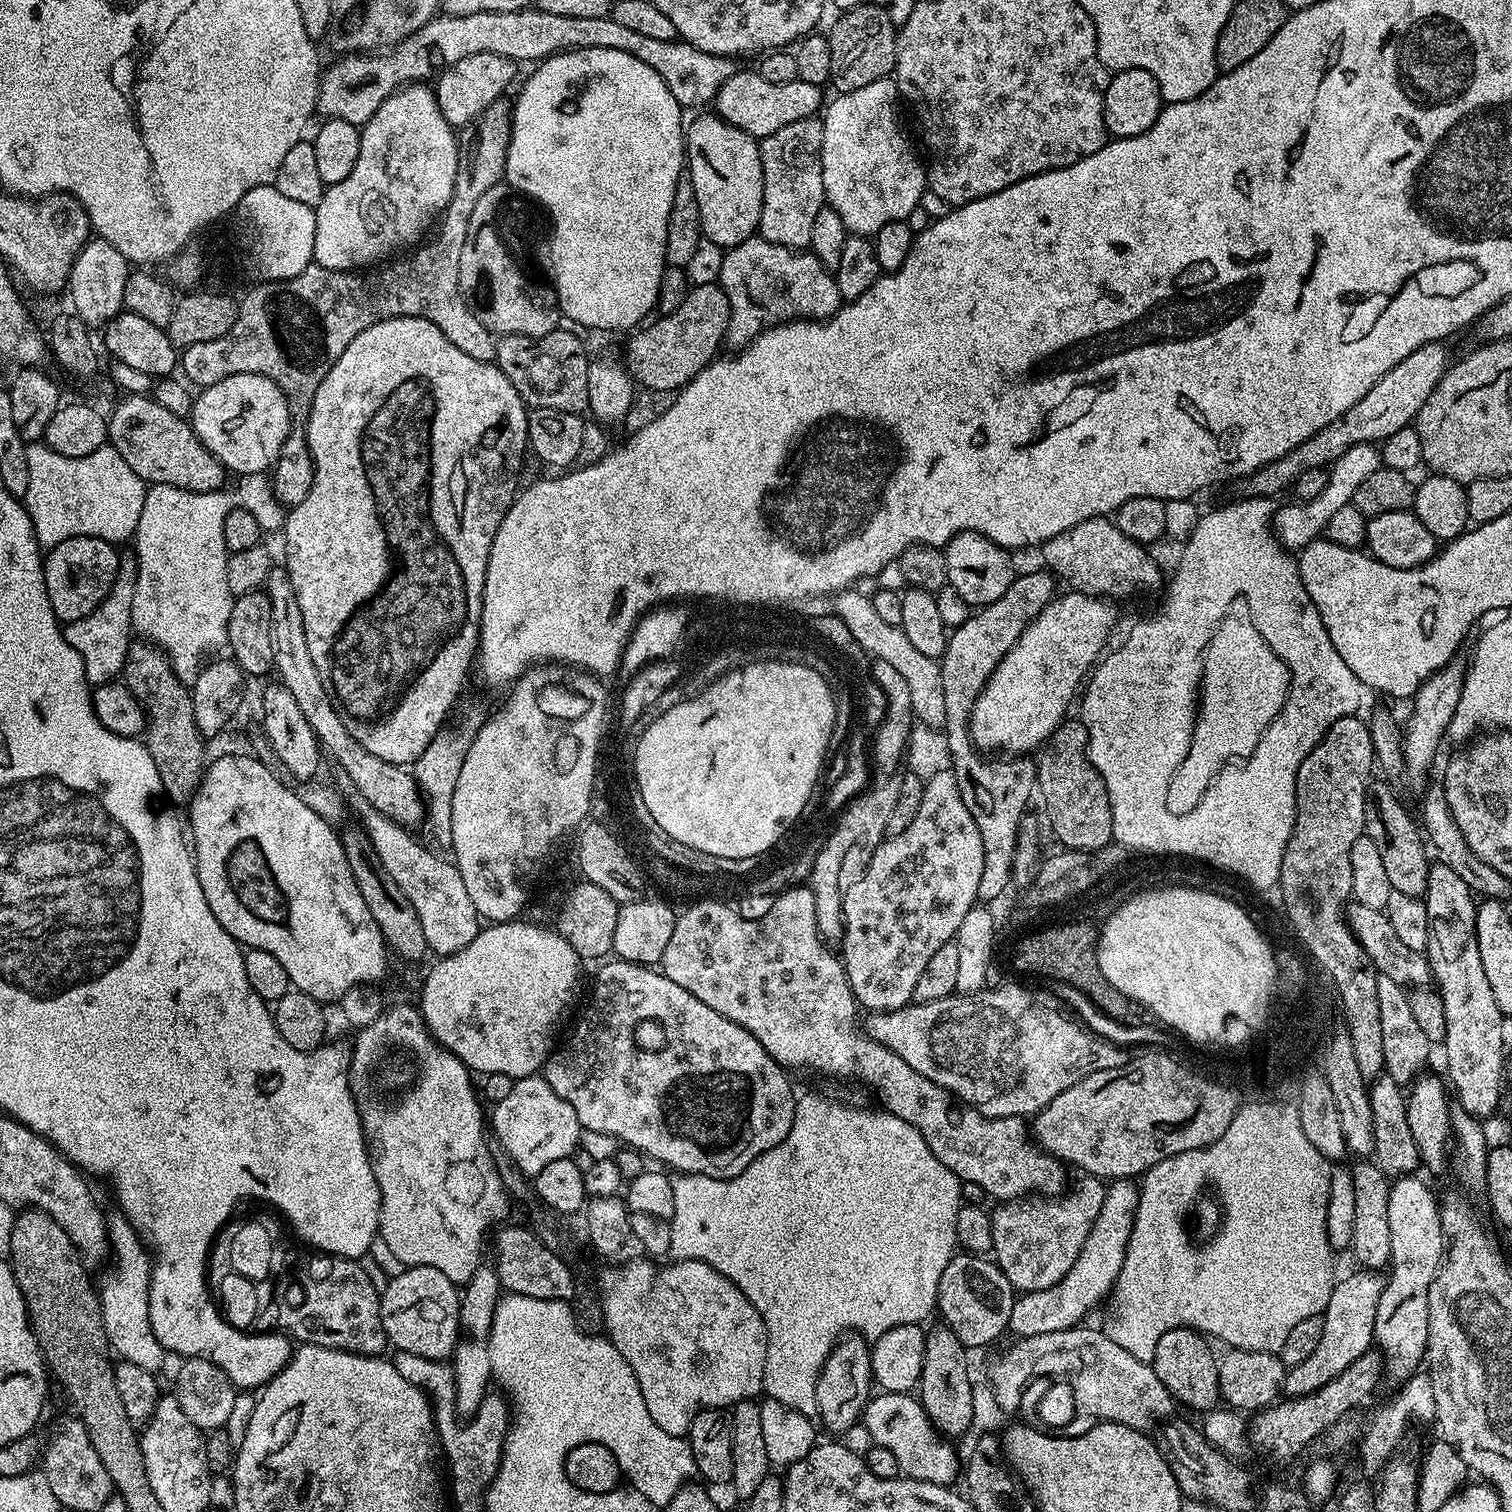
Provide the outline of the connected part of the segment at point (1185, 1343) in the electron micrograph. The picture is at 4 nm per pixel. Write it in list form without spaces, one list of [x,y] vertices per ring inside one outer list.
[[[1171,1328],[1158,1338],[1158,1346],[1154,1346],[1154,1358],[1152,1359],[1152,1369],[1154,1374],[1158,1374],[1158,1382],[1170,1390],[1173,1400],[1177,1405],[1193,1408],[1199,1414],[1207,1413],[1217,1407],[1220,1400],[1220,1369],[1217,1357],[1212,1357],[1212,1352],[1208,1349],[1209,1341],[1194,1328]]]

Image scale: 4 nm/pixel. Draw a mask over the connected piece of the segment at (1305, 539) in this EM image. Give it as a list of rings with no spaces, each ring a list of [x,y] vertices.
[[[1375,443],[1350,446],[1346,454],[1342,454],[1331,464],[1328,481],[1322,489],[1322,494],[1318,494],[1318,498],[1295,502],[1296,504],[1281,503],[1277,507],[1276,515],[1272,517],[1272,530],[1282,547],[1287,548],[1289,553],[1296,554],[1310,541],[1321,539],[1331,516],[1342,510],[1342,506],[1351,504],[1358,486],[1362,486],[1362,482],[1366,482],[1366,478],[1370,478],[1370,474],[1374,474],[1381,467],[1382,452]]]

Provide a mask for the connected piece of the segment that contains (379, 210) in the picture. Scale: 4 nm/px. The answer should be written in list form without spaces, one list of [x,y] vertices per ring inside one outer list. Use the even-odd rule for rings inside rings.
[[[413,82],[393,92],[390,98],[386,98],[386,102],[382,102],[382,106],[378,106],[378,110],[374,110],[372,117],[360,128],[360,149],[358,150],[358,162],[354,162],[354,170],[350,170],[350,174],[346,174],[346,178],[342,178],[342,182],[327,185],[320,203],[315,205],[316,229],[314,230],[313,261],[321,268],[329,268],[335,272],[351,272],[367,269],[364,268],[367,264],[376,264],[379,260],[387,261],[389,259],[387,256],[391,254],[392,248],[404,248],[407,244],[419,245],[425,239],[424,231],[431,224],[433,227],[439,221],[444,208],[454,194],[454,182],[462,163],[462,152],[460,156],[460,148],[456,145],[456,136],[452,132],[455,132],[453,125],[446,122],[436,101],[435,91],[427,83]]]

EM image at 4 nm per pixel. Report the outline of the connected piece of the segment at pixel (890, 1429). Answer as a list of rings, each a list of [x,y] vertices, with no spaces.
[[[881,1391],[879,1395],[869,1399],[862,1413],[862,1428],[864,1424],[869,1441],[878,1446],[886,1446],[886,1450],[894,1454],[901,1473],[907,1479],[955,1485],[955,1480],[958,1480],[962,1472],[962,1460],[956,1457],[955,1450],[948,1445],[951,1443],[936,1431],[919,1399],[906,1392]]]

